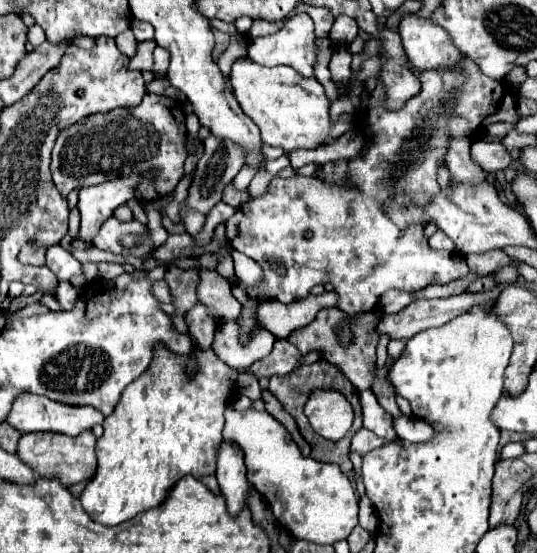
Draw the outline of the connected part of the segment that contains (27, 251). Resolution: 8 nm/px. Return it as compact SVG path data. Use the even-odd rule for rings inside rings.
M25 246L21 249L18 259L23 264L43 266L46 263L46 248L34 249L30 246Z

